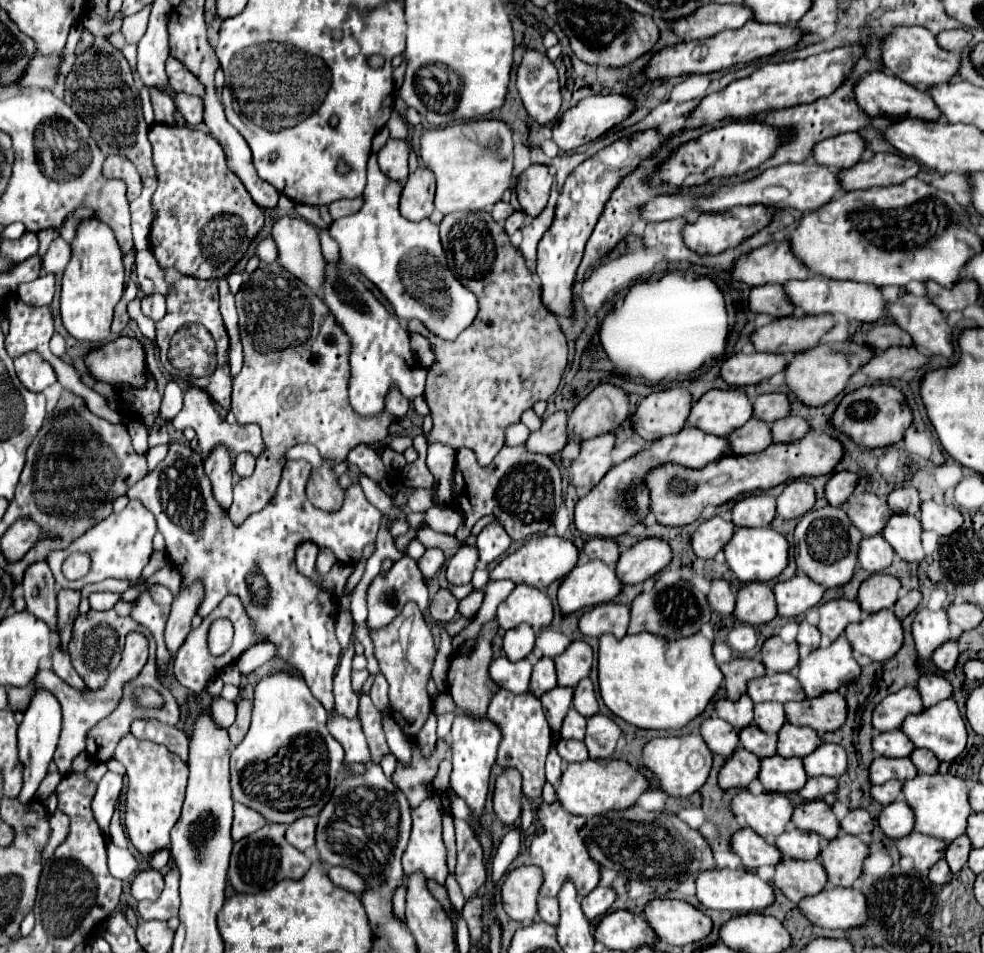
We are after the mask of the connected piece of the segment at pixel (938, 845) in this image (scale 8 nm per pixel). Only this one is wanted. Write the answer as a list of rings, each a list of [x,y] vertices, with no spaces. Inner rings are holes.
[[[910,833],[898,841],[898,851],[902,857],[912,857],[914,867],[920,873],[926,873],[932,863],[940,861],[946,851],[946,843],[942,839],[932,839],[930,835]]]

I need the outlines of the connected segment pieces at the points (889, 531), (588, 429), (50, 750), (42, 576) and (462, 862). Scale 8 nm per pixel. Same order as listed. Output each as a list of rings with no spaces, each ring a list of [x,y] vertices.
[[[892,515],[884,527],[884,539],[894,547],[894,551],[904,561],[922,561],[924,549],[920,543],[920,521],[914,515]]]
[[[602,383],[576,405],[576,409],[570,413],[568,427],[576,431],[574,437],[578,441],[584,441],[584,439],[592,439],[592,437],[598,437],[598,435],[604,435],[604,433],[610,433],[610,431],[618,429],[628,419],[628,415],[630,415],[628,393],[622,387]]]
[[[36,687],[30,705],[24,711],[24,721],[18,727],[18,751],[20,751],[20,761],[24,763],[24,787],[16,797],[20,803],[28,803],[34,799],[40,781],[48,773],[48,765],[52,763],[52,755],[56,751],[56,743],[60,735],[60,717],[62,713],[58,699],[48,689]]]
[[[46,561],[32,563],[22,581],[22,591],[26,599],[26,609],[40,617],[52,633],[58,633],[56,623],[56,583]]]
[[[453,817],[453,823],[457,849],[456,881],[460,883],[464,897],[470,899],[486,881],[483,850],[467,822]]]

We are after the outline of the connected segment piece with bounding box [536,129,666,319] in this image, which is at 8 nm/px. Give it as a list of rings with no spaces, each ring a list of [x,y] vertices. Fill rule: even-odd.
[[[648,129],[644,133],[636,133],[630,137],[622,137],[610,147],[598,151],[594,157],[586,159],[582,165],[574,169],[574,173],[566,179],[564,189],[558,199],[556,217],[552,227],[544,233],[540,245],[538,245],[538,267],[536,273],[542,281],[542,303],[552,311],[554,315],[562,315],[572,319],[574,305],[572,305],[572,285],[576,277],[576,269],[582,261],[584,245],[588,237],[594,231],[594,225],[598,217],[602,215],[604,203],[608,201],[610,193],[616,189],[620,179],[636,169],[636,165],[654,153],[662,143],[664,135],[660,135],[656,129]]]

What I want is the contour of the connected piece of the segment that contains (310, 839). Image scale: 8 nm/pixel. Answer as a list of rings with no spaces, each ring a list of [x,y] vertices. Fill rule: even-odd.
[[[300,817],[286,829],[286,841],[294,845],[298,851],[306,851],[314,847],[314,833],[316,833],[316,819],[314,817]]]

